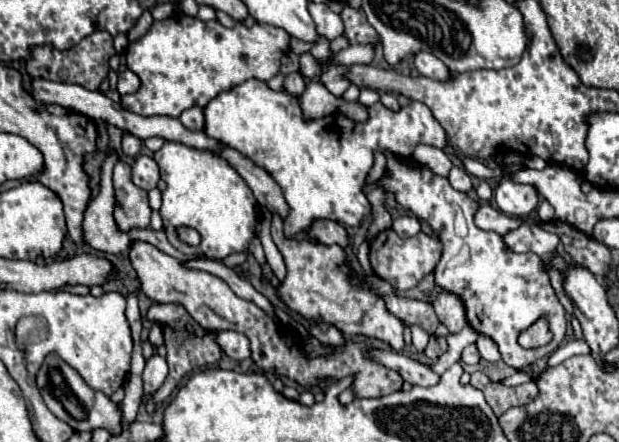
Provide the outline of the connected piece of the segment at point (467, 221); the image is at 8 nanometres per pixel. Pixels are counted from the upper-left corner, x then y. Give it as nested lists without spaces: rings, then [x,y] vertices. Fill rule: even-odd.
[[[383,151],[383,155],[387,157],[387,175],[379,179],[381,187],[391,191],[397,203],[409,209],[417,219],[425,219],[441,241],[443,255],[435,267],[435,281],[443,291],[455,293],[463,299],[469,325],[491,337],[497,343],[503,361],[515,369],[553,353],[565,337],[565,309],[551,287],[549,275],[545,275],[541,257],[535,253],[513,253],[501,235],[479,229],[473,221],[479,203],[467,193],[455,191],[447,177],[435,175],[429,167],[413,165],[391,151]],[[541,313],[557,313],[557,337],[543,347],[521,347],[517,341],[519,333],[531,327]]]

